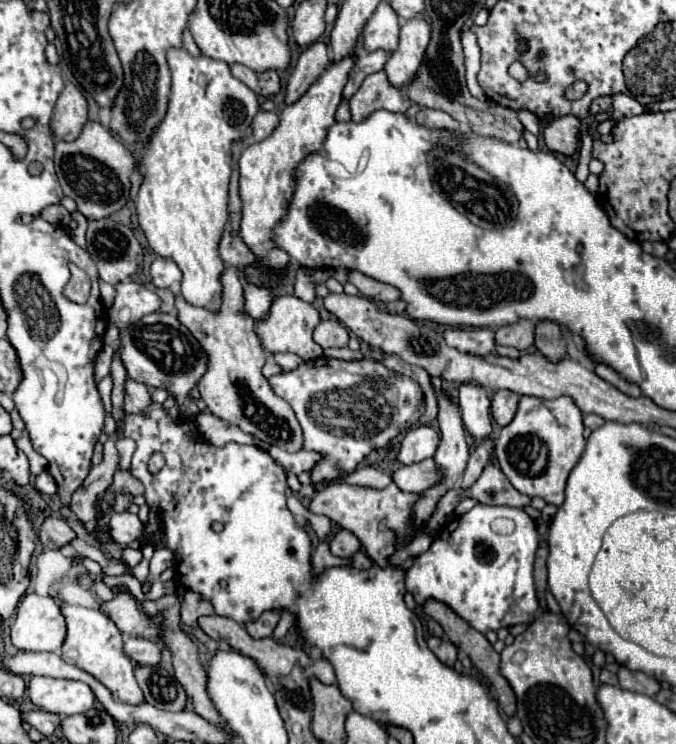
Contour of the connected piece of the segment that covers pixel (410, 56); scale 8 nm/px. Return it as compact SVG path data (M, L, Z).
M412 18L402 22L400 28L400 44L390 54L384 72L394 88L404 88L410 82L414 82L424 54L426 46L430 42L430 26L424 18Z

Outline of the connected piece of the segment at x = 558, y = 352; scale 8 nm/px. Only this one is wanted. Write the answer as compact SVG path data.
M540 320L536 324L536 348L550 360L558 362L566 356L566 340L562 328L556 322Z

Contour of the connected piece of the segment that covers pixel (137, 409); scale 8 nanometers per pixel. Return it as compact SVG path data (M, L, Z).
M126 380L126 398L124 398L124 408L130 414L142 414L148 406L152 404L150 392L144 384L138 384L134 380Z

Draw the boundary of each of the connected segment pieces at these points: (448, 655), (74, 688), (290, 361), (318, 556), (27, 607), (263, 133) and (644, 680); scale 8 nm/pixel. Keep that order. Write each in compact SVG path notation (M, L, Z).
M430 636L428 638L428 648L438 656L440 662L444 662L446 666L454 666L454 662L456 662L456 646L448 638Z
M32 676L28 684L28 696L38 708L60 716L82 714L96 702L94 692L88 684L50 676Z
M276 354L274 360L288 372L288 370L294 370L296 366L302 364L302 358L298 358L296 354Z
M320 542L318 548L316 548L316 552L314 552L314 556L312 556L312 574L318 576L318 574L322 574L324 570L334 568L334 566L352 566L352 562L350 562L350 560L344 560L344 558L332 556L328 544L322 544L322 542Z
M26 594L12 624L12 644L28 652L58 652L66 640L66 618L52 596Z
M260 110L252 122L252 128L254 128L254 140L256 142L262 142L266 140L278 126L278 114L274 112L268 112L268 110Z
M620 668L618 680L620 680L620 688L630 692L640 692L646 696L656 696L660 692L660 682L642 672L630 672L628 668Z

